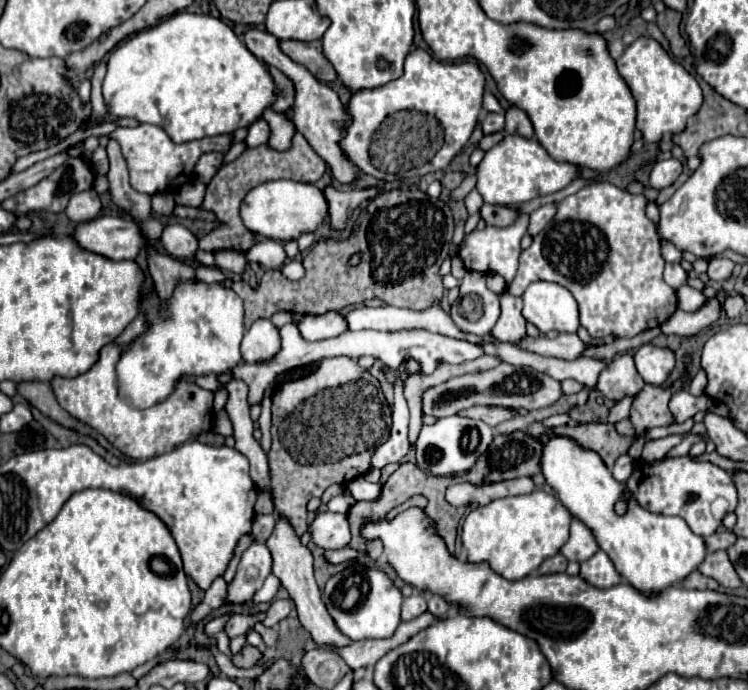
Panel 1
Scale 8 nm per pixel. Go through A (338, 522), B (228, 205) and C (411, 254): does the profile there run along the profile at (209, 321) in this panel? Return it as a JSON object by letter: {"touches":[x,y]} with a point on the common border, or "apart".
{"A":"apart","B":"apart","C":{"touches":[240,298]}}

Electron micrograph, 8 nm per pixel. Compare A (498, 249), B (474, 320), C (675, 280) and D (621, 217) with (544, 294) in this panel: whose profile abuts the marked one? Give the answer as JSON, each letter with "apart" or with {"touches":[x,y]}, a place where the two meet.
{"A":"apart","B":"apart","C":"apart","D":{"touches":[564,288]}}

